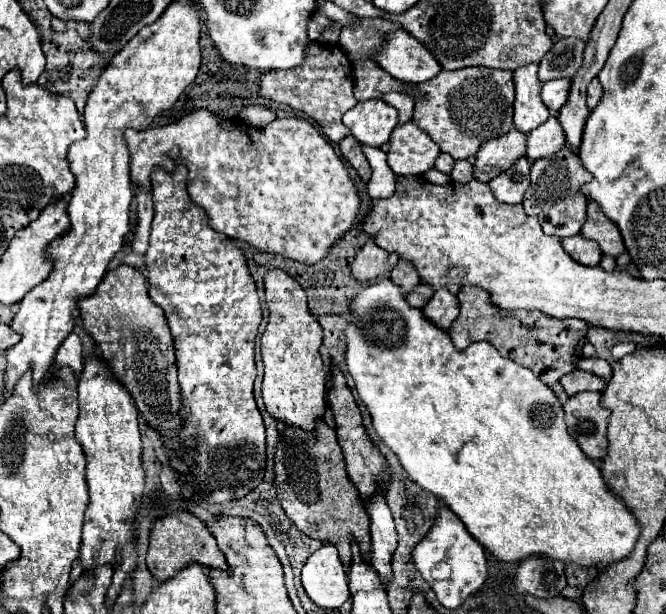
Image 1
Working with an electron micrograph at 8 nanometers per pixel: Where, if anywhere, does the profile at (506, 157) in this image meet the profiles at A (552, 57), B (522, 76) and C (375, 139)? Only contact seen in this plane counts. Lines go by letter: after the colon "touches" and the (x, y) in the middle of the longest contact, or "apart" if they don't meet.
A: apart
B: touches (519, 130)
C: apart

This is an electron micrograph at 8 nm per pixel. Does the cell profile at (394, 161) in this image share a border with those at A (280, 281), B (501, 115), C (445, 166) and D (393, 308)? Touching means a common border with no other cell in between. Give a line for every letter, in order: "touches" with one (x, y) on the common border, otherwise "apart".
A: apart
B: touches (427, 133)
C: touches (435, 158)
D: apart

